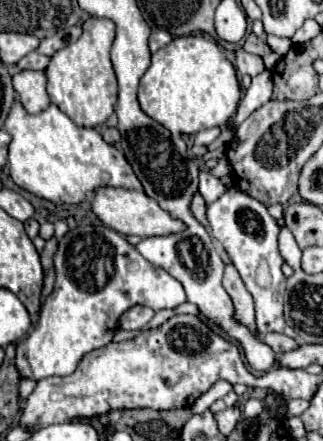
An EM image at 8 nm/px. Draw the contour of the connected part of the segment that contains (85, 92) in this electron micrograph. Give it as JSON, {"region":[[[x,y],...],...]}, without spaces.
{"region":[[[90,17],[82,23],[82,37],[56,51],[52,55],[50,65],[46,67],[48,77],[48,95],[50,101],[60,107],[78,127],[96,127],[106,123],[106,119],[114,113],[114,105],[118,99],[118,83],[116,73],[110,61],[110,47],[114,41],[114,23],[110,19]]]}

